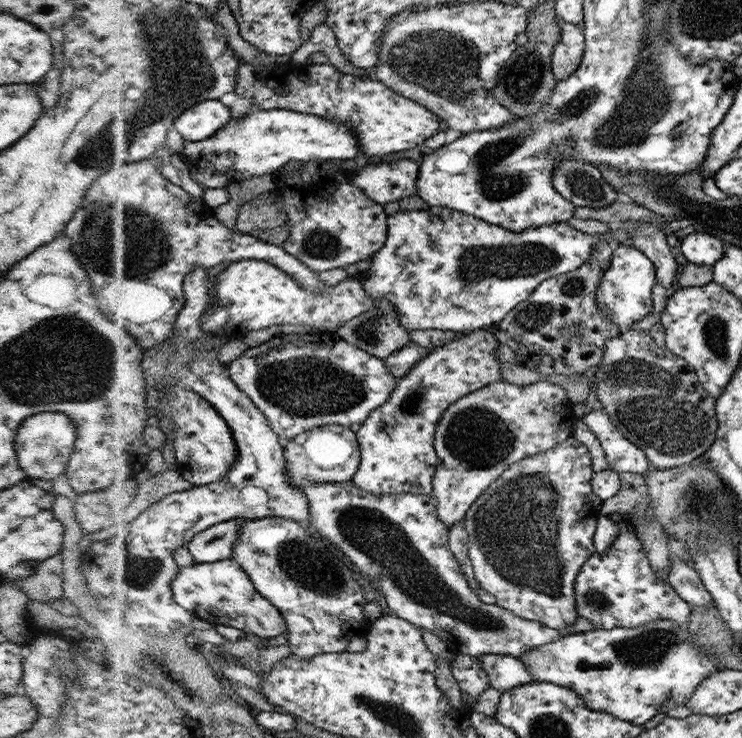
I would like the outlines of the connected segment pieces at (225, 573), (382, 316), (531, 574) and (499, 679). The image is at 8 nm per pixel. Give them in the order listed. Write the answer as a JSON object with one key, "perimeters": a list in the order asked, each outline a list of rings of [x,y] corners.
{"perimeters":[[[[233,558],[220,562],[180,566],[180,574],[176,574],[173,580],[174,600],[182,608],[194,613],[196,618],[206,620],[214,629],[222,625],[237,627],[247,634],[257,634],[263,639],[284,635],[290,630],[286,616],[282,615],[278,606],[258,591],[249,571]]],[[[376,298],[373,299],[373,307],[370,310],[347,322],[338,331],[338,335],[342,339],[362,347],[362,350],[369,351],[371,355],[385,359],[392,356],[398,349],[405,348],[412,341],[408,331],[408,327],[402,325],[400,311],[396,309],[393,302],[388,302],[385,298]]],[[[573,436],[562,441],[560,445],[556,445],[553,449],[547,450],[545,453],[538,453],[532,457],[526,457],[522,461],[518,461],[514,465],[510,465],[480,497],[477,498],[472,508],[465,514],[463,526],[468,533],[469,557],[473,566],[473,573],[478,585],[482,590],[486,590],[488,594],[492,594],[496,598],[496,605],[505,607],[506,610],[517,615],[518,618],[529,619],[530,621],[541,623],[543,626],[552,627],[555,630],[562,631],[566,627],[574,625],[580,617],[577,614],[576,606],[576,580],[577,574],[581,572],[582,566],[597,552],[593,538],[596,534],[597,524],[601,518],[601,506],[603,499],[598,498],[596,490],[592,485],[594,474],[593,457],[589,453],[588,447],[581,443]]],[[[486,654],[477,659],[492,680],[492,686],[501,692],[536,681],[520,658],[513,655]]]]}

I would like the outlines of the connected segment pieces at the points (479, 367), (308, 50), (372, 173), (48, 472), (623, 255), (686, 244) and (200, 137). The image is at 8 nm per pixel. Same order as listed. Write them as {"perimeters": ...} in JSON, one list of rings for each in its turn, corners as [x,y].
{"perimeters":[[[[492,327],[464,332],[462,337],[430,349],[429,354],[399,379],[397,389],[358,431],[362,464],[353,482],[372,494],[422,494],[432,492],[434,470],[437,470],[437,426],[444,411],[454,402],[500,380],[500,364],[492,352],[498,346]]],[[[327,22],[316,28],[312,38],[306,41],[305,45],[297,53],[291,55],[291,58],[295,64],[305,65],[308,64],[309,58],[315,52],[328,54],[331,58],[331,63],[346,74],[354,74],[361,77],[364,74],[369,74],[369,76],[376,79],[375,69],[361,69],[353,62],[350,62],[350,59],[340,46],[336,31]]],[[[401,155],[393,161],[388,159],[385,163],[366,165],[354,174],[354,182],[371,199],[385,205],[418,194],[420,176],[421,166]]],[[[38,413],[25,418],[15,436],[15,449],[22,470],[34,479],[54,481],[64,473],[74,450],[76,427],[64,413]]],[[[619,245],[615,247],[612,265],[608,272],[600,280],[600,286],[596,292],[597,302],[605,316],[622,330],[633,328],[653,310],[653,289],[656,286],[657,269],[655,263],[646,256],[645,252],[632,246]]],[[[694,232],[685,237],[679,247],[688,263],[712,266],[726,254],[725,244],[714,235]]],[[[220,99],[198,103],[178,118],[174,128],[188,141],[202,142],[221,133],[233,122],[233,110]]]]}

